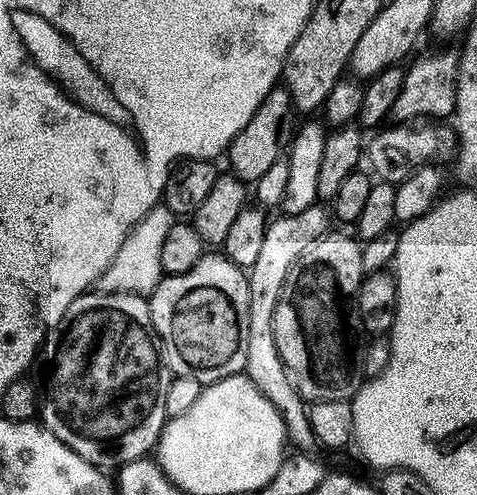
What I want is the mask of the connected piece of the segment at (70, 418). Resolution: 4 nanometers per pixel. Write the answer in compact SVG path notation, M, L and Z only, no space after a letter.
M87 291L72 302L61 332L50 373L46 376L46 388L44 384L40 392L41 423L49 432L56 434L64 446L92 464L121 466L128 460L149 457L155 451L168 419L168 376L152 326L149 299L130 292Z

